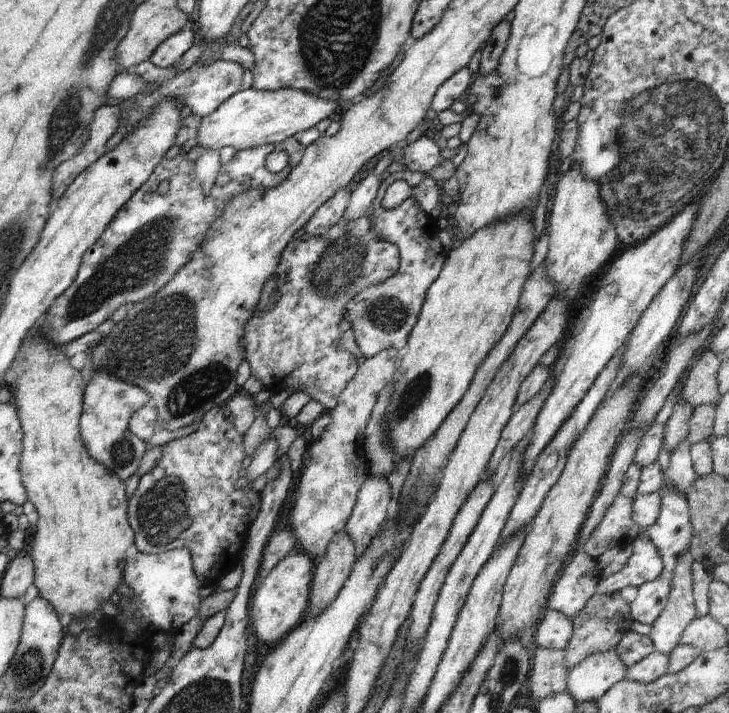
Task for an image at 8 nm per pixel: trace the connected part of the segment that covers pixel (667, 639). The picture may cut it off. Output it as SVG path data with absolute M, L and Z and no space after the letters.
M684 552L674 568L674 576L666 608L651 624L650 640L656 651L669 655L679 645L684 629L696 617L691 566L693 556Z

